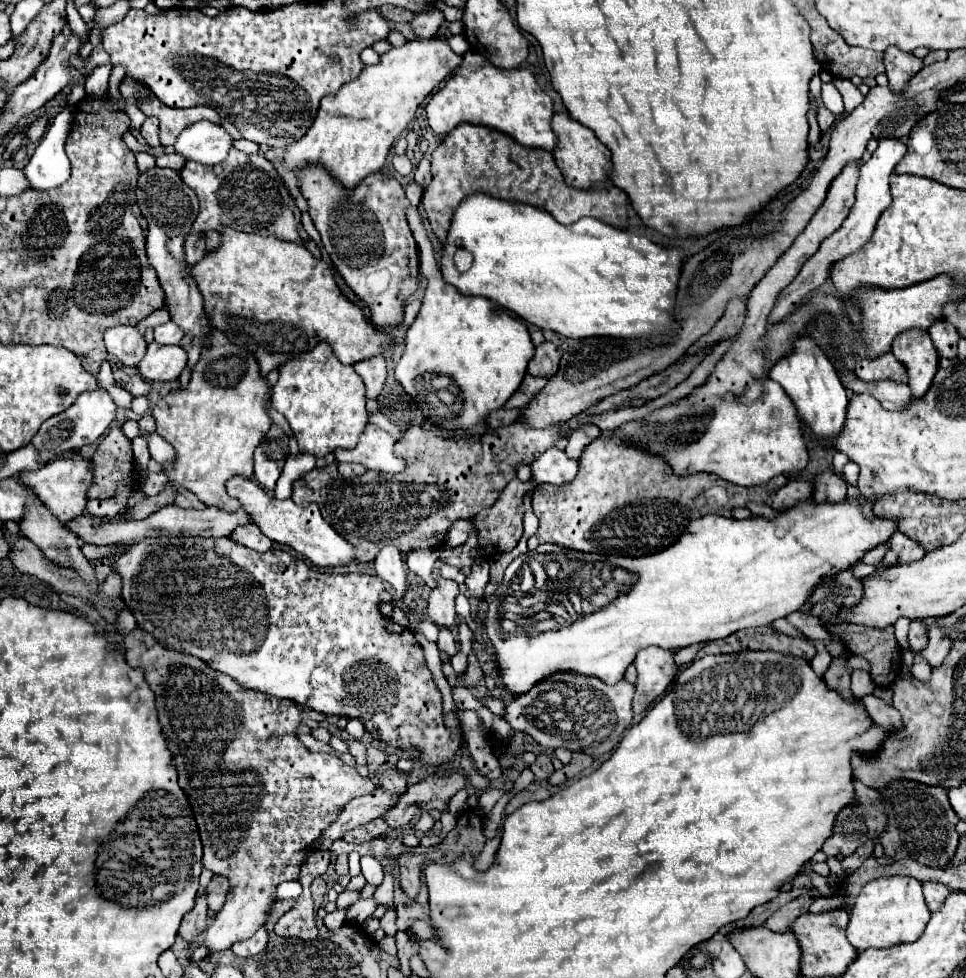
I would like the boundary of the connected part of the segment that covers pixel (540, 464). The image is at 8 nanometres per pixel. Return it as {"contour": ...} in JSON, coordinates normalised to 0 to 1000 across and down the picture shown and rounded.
{"contour":[[[579,458],[564,460],[548,476],[550,476],[552,493],[556,497],[570,493],[570,485],[583,485],[583,495],[593,491],[597,485],[597,470],[587,468],[587,464]]]}

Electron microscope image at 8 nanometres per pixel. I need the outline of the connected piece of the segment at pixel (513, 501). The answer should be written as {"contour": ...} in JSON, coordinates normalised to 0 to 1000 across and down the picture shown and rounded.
{"contour":[[[529,491],[517,507],[517,513],[506,517],[504,521],[498,521],[490,530],[502,569],[514,569],[535,558],[541,546],[541,507],[552,499],[554,497],[550,497],[550,491]]]}

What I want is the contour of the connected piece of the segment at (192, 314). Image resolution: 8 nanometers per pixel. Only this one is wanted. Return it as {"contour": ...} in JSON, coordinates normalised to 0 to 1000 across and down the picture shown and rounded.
{"contour":[[[158,170],[144,178],[142,209],[148,223],[152,225],[152,264],[171,297],[171,313],[175,315],[177,329],[181,329],[192,339],[192,344],[198,344],[198,348],[202,348],[208,344],[214,325],[210,325],[210,305],[206,305],[202,288],[198,288],[196,280],[189,280],[189,272],[194,272],[189,245],[206,219],[204,198],[192,186],[187,186],[185,176]]]}

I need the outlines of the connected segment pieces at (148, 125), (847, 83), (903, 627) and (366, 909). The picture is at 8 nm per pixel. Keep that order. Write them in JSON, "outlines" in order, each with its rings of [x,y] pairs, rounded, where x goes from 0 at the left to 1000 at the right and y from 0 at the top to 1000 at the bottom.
{"outlines":[[[[154,119],[148,129],[146,129],[146,139],[150,141],[150,145],[154,149],[165,149],[167,143],[165,143],[165,123],[160,119]]],[[[862,80],[864,90],[871,94],[873,98],[875,115],[883,115],[891,104],[893,104],[893,96],[889,94],[887,88],[881,86],[881,82],[873,82],[873,80]]],[[[931,632],[931,634],[924,638],[924,640],[927,640],[927,652],[929,652],[931,661],[937,663],[937,665],[941,665],[941,661],[939,661],[939,644],[941,644],[941,638],[943,638],[941,632]]],[[[384,916],[384,918],[372,918],[372,920],[361,928],[357,943],[363,943],[363,945],[370,945],[370,947],[372,947],[372,945],[376,945],[376,943],[388,933],[388,928],[390,928],[388,916]]]]}

